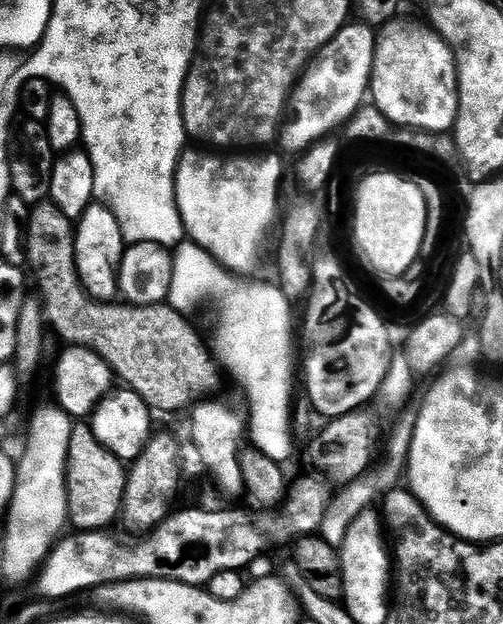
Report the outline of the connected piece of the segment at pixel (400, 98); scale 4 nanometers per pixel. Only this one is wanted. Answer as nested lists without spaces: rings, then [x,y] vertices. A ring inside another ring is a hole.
[[[394,20],[380,27],[377,34],[377,50],[372,55],[371,102],[396,126],[405,126],[409,130],[425,130],[428,134],[443,134],[452,131],[457,125],[459,112],[459,88],[457,87],[457,65],[453,59],[453,50],[445,39],[433,30],[412,30],[409,26],[400,26]]]

